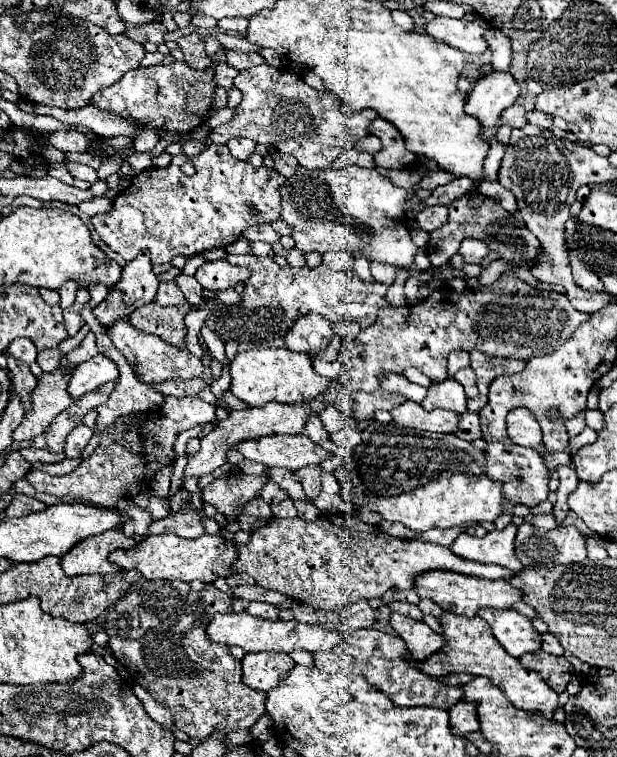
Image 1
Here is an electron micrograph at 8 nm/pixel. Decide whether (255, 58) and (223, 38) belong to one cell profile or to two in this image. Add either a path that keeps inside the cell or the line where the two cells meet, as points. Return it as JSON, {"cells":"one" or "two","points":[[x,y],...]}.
{"cells":"two","points":[[226,50],[234,49],[242,51],[243,53],[255,53],[258,51]]}

